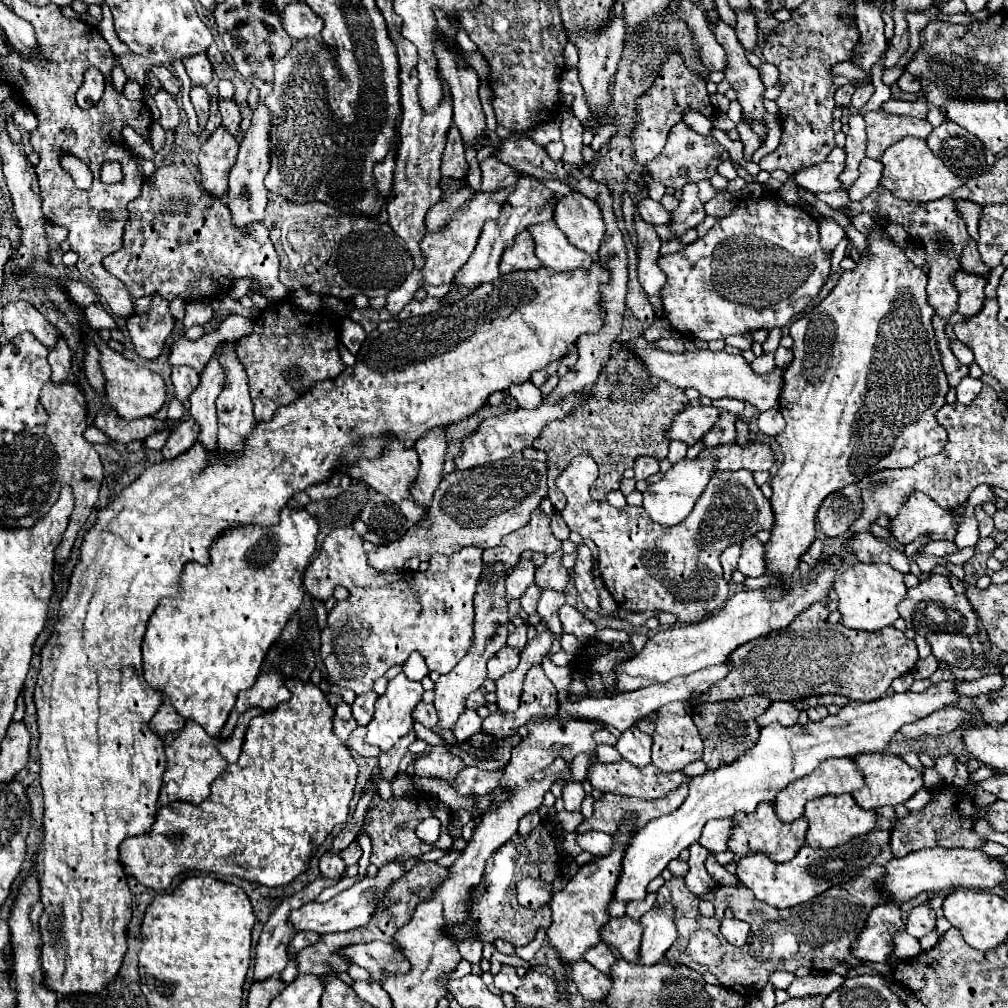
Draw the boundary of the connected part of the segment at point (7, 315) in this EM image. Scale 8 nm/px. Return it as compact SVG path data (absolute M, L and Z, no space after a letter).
M27 300L7 302L3 306L3 330L5 338L11 340L21 332L33 332L41 344L47 348L55 346L57 330L51 326L41 312L37 312Z

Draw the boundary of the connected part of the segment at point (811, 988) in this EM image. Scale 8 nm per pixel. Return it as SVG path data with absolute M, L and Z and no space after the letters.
M811 972L809 976L795 978L793 984L787 988L787 994L791 998L803 998L803 996L811 996L811 994L827 996L839 984L843 984L841 974L835 974L835 972Z

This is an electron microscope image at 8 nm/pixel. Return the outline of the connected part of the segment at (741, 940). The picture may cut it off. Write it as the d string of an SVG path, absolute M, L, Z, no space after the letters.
M735 917L723 918L720 924L720 932L729 944L743 946L749 936L749 924Z

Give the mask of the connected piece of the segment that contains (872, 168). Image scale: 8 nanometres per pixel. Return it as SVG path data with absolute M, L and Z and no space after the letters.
M865 158L861 162L861 168L859 168L859 178L855 180L855 184L851 186L851 192L849 192L849 198L851 200L863 200L865 196L869 196L881 182L883 178L883 164L879 160L873 160L873 158Z

